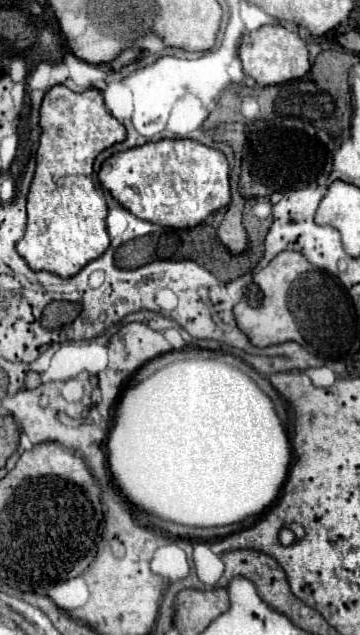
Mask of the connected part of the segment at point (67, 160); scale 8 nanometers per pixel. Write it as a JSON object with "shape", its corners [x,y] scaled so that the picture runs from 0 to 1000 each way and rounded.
{"shape":[[[150,135],[111,170],[111,233],[100,271],[78,302],[72,369],[44,394],[89,425],[128,425],[172,438],[211,435],[250,409],[306,387],[294,362],[294,312],[261,296],[256,255],[300,230],[350,217],[350,202],[294,173],[278,142],[200,145]]]}

